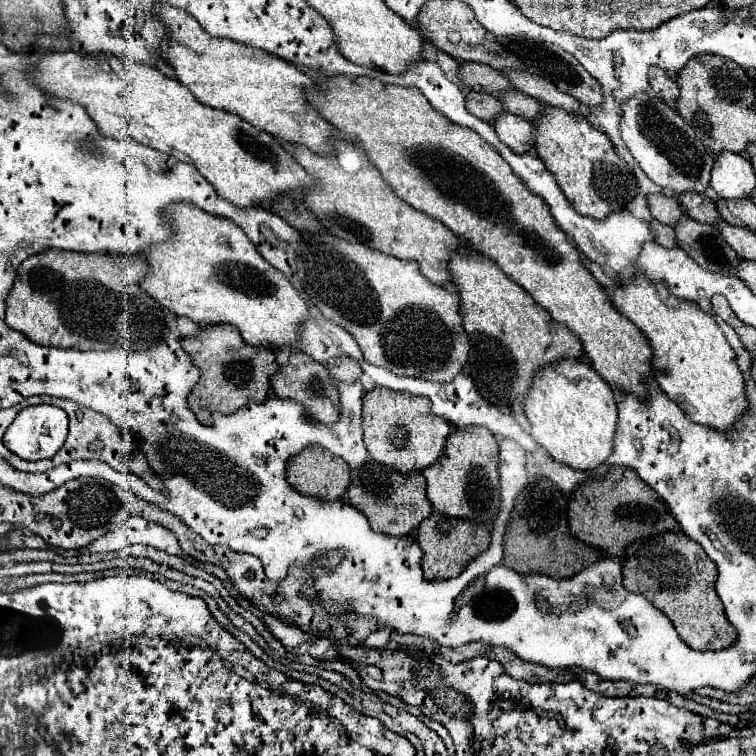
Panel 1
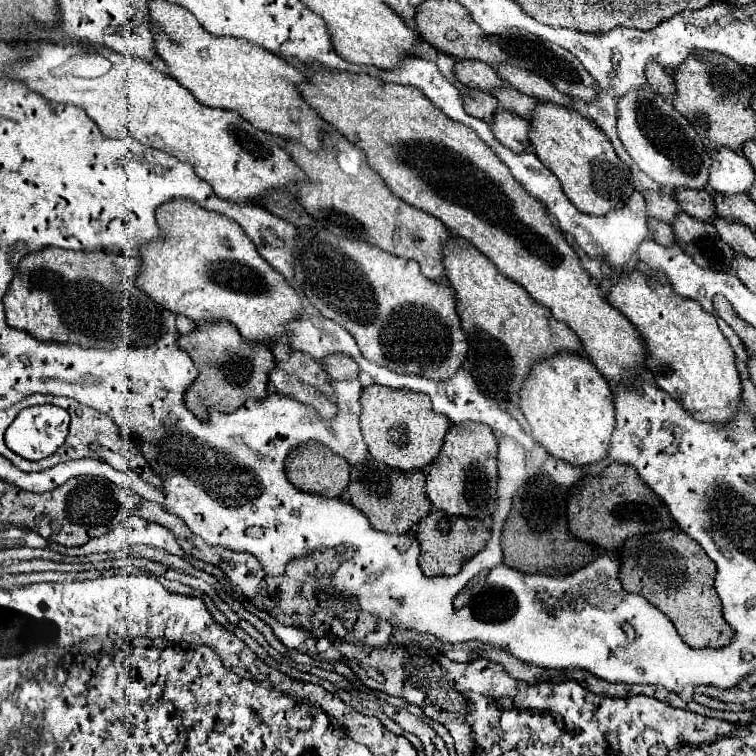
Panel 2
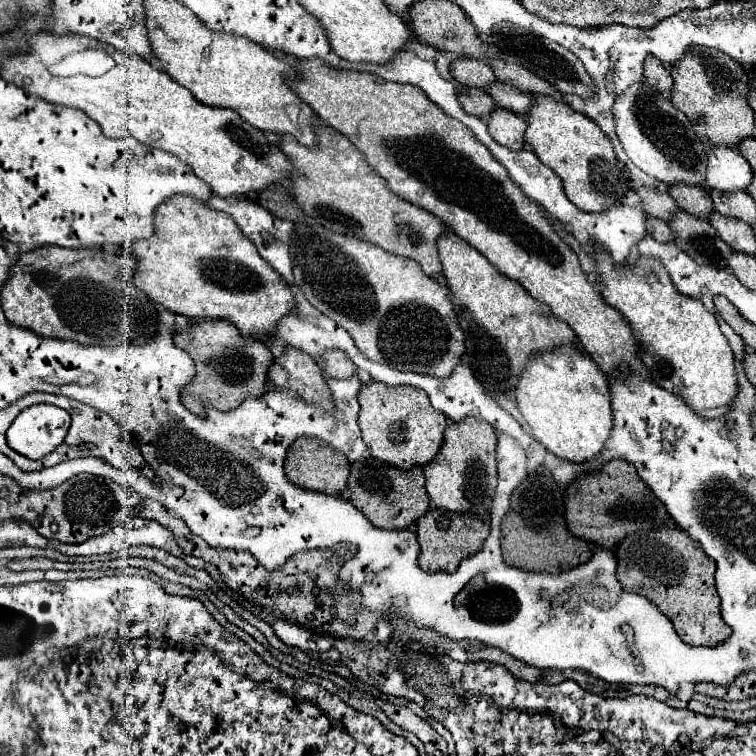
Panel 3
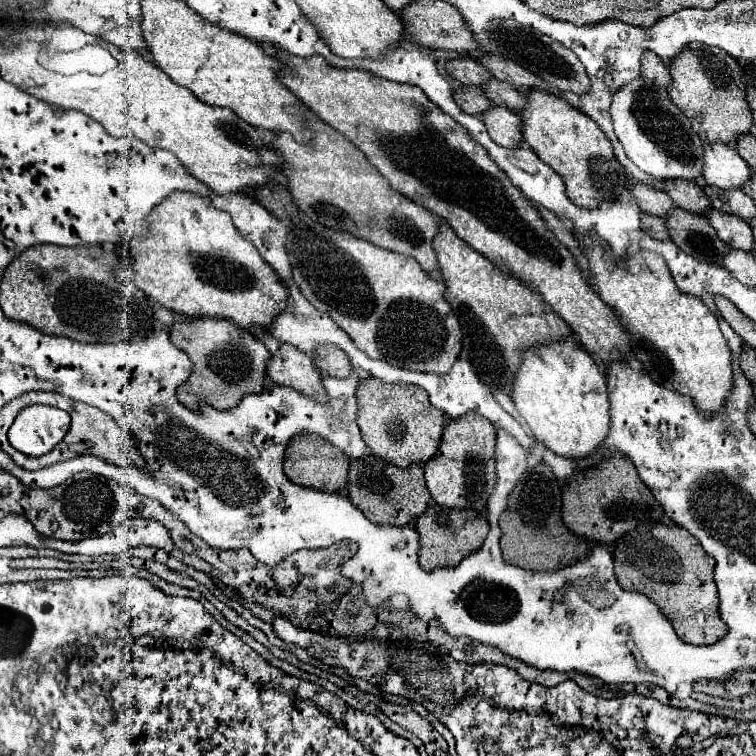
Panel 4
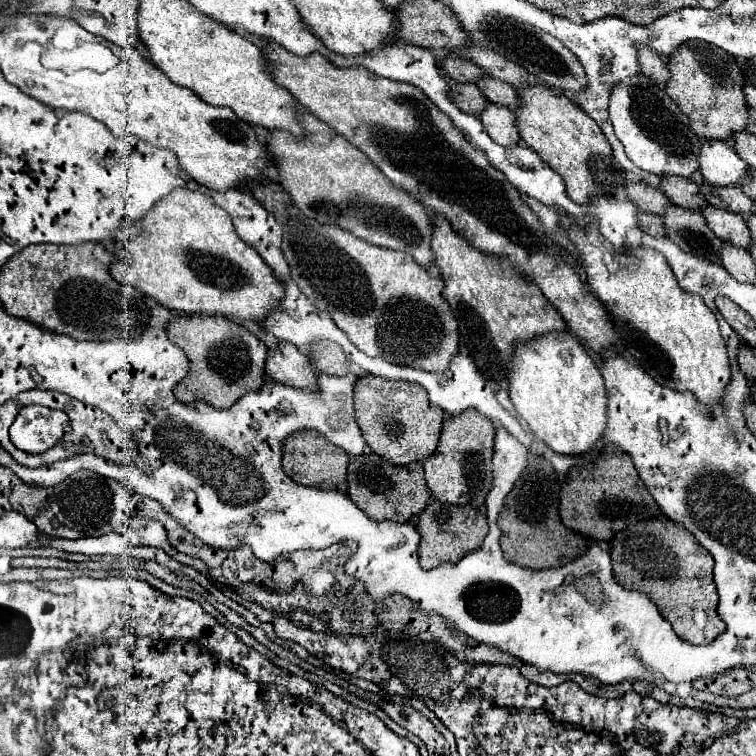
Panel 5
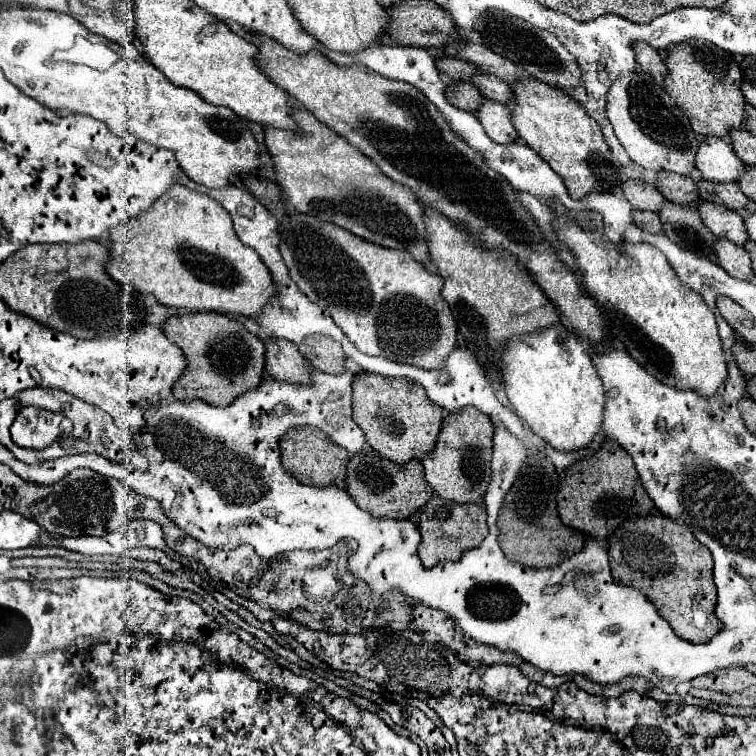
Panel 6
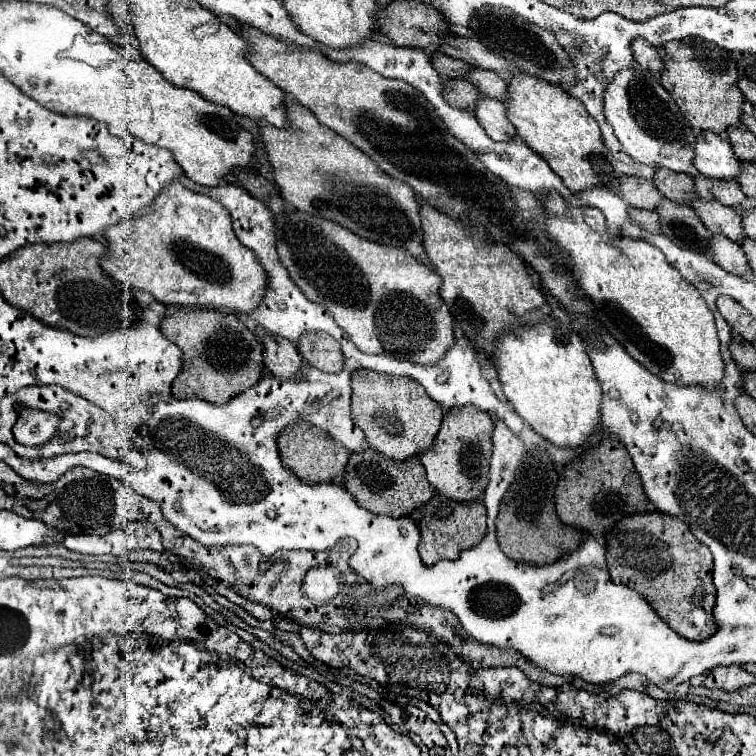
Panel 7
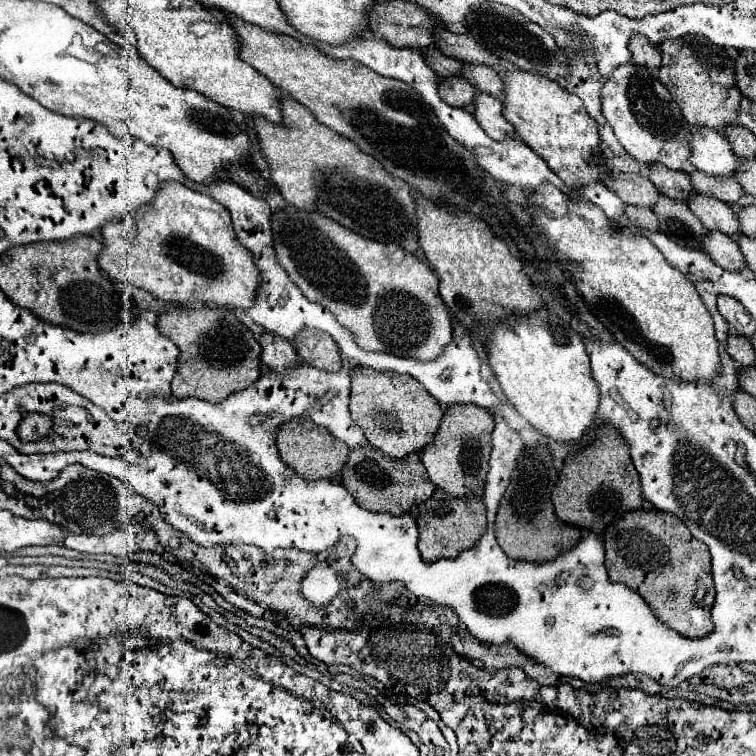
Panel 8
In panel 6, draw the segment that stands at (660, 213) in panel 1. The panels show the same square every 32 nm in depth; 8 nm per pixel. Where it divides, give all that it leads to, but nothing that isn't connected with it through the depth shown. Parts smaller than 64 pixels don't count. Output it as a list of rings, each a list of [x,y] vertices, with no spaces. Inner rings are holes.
[[[626,180],[626,182],[622,182],[622,194],[638,210],[658,212],[662,202],[664,202],[664,196],[658,192],[658,188],[644,182],[644,180]]]

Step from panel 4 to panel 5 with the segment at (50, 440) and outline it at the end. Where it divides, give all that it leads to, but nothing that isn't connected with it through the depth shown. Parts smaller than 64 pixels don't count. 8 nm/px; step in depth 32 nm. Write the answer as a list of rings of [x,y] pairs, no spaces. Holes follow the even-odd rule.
[[[24,406],[10,426],[10,440],[20,450],[44,452],[62,438],[62,424],[66,420],[68,416],[62,410]]]

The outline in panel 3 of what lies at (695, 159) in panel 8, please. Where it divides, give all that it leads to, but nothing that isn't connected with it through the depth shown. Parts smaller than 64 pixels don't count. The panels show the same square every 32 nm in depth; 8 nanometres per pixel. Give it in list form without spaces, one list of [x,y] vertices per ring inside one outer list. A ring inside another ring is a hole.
[[[718,144],[708,150],[708,172],[706,172],[706,184],[710,188],[718,188],[722,192],[734,192],[734,190],[746,190],[746,186],[752,182],[752,168],[746,162],[744,156],[738,154],[738,150]]]

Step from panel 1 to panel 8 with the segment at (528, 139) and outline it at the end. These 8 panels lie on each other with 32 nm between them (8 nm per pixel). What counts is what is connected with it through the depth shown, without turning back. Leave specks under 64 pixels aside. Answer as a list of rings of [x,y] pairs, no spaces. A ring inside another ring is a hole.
[[[478,92],[472,116],[492,140],[506,140],[514,136],[514,126],[502,116],[502,102],[494,96]]]

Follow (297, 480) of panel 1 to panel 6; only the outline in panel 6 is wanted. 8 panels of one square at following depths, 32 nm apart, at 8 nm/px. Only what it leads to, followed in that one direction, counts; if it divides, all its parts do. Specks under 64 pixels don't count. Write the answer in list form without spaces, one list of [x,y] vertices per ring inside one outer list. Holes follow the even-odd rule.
[[[312,426],[292,428],[282,436],[280,452],[282,452],[284,470],[288,470],[302,484],[312,484],[312,486],[330,486],[330,484],[334,484],[334,486],[344,488],[346,464],[348,464],[350,456],[342,446],[328,440],[326,432],[316,430]]]

